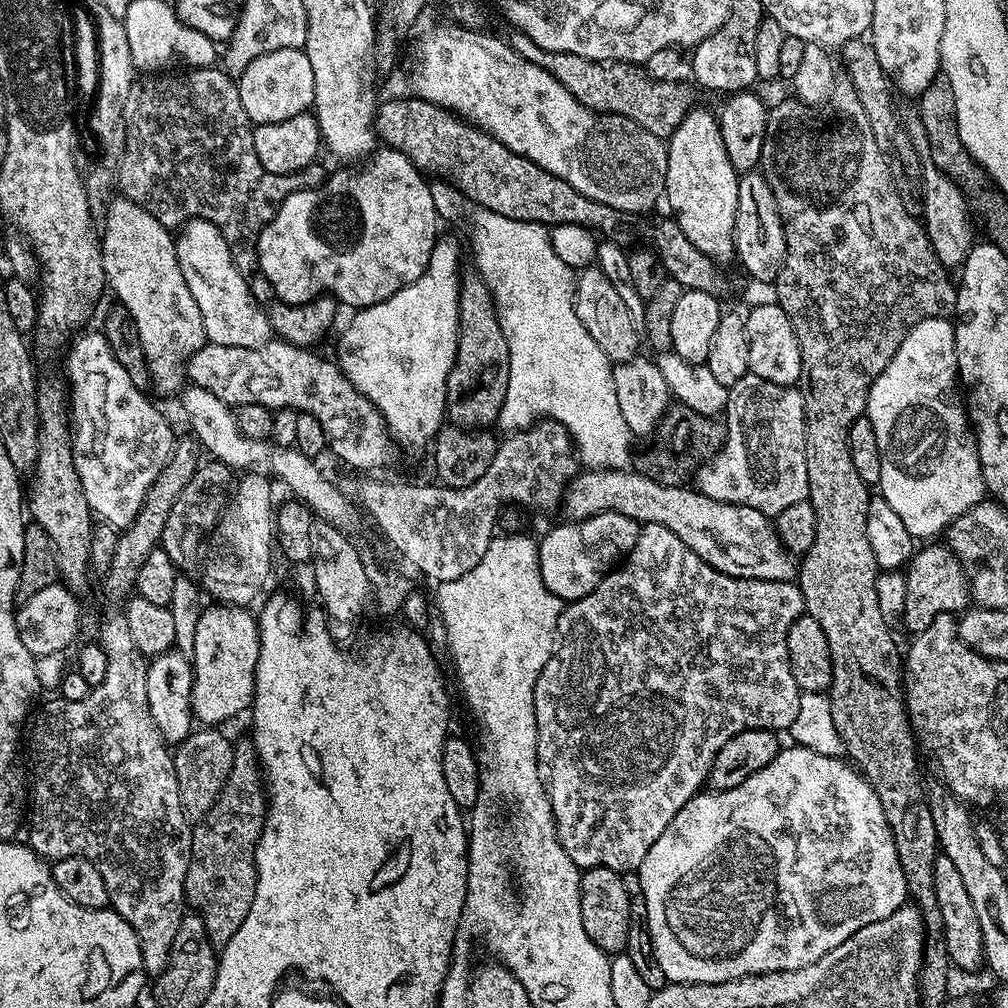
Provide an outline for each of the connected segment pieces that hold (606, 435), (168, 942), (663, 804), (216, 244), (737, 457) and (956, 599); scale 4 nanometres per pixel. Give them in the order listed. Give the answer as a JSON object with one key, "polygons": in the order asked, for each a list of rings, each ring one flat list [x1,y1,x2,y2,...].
{"polygons":[[[436,178,430,186,437,217,468,216,472,250,476,254,475,271,492,292,496,317,502,326,502,334,506,334,506,346,510,346,510,382,506,382,506,402,502,402,499,427,511,434,531,428,541,418,547,418,562,425,572,437,581,465,627,469,634,460,634,435,627,428,618,406,612,377,614,364,602,346,590,338,586,326,582,326,582,318,578,318,574,303,577,273,554,252,549,229,538,222,522,222,518,218,506,218,506,214,494,214,494,210,487,210,462,194,451,181]],[[116,610,113,616,108,616,100,624,98,642,102,650,106,650,106,678,98,687,91,689,86,698,78,702,60,702,57,708,44,712,40,721,32,728,32,784,30,780,30,820,32,816,32,829,26,837,27,843,37,856,48,862,55,862,62,858,81,856,94,866,98,866,98,874,102,874,102,882,106,882,108,903,113,912,116,912,134,930,142,950,144,971,149,977,155,978,166,966,170,950,174,946,174,934,178,934,180,919,186,914,186,901,184,898,184,883,186,870,192,853,192,828,189,817,184,811,178,790,178,778,172,765,173,753,169,745,160,737,160,731,154,726,154,718,150,718,150,702,146,698,146,674,148,665,145,657,141,656,138,646,134,646,134,638,130,634,130,626,126,626,123,611]],[[657,524,643,525,634,550,628,553,623,563,615,570,607,573,593,592,586,594,581,600,571,601,565,607,564,611,560,613,558,626,556,627,556,648,550,654,550,662,546,662,546,666,542,666,542,670,538,674,538,682,534,686,534,718,536,719,538,778,548,795,548,801,552,807,552,817,556,823,558,842,562,844,562,850,566,850,566,854,570,854,570,858,576,863,577,868,581,870,585,868,609,868,621,874,628,874,633,870,639,869,641,862,646,858,646,854,650,854,650,846,654,846,654,842,658,838,662,838,662,830,666,830,666,826,670,826,674,814,678,814,678,810,682,810,682,806,686,806,686,802,690,802,690,798,697,795,705,787,708,772,712,768,716,752,722,750,722,746,726,746,726,742,730,742,730,738,734,738,734,734,742,734,742,730,750,730,751,728,791,729,794,722,794,714,798,714,798,702,802,693,800,687,794,682,794,674,790,670,786,638,792,623,802,615,805,615,804,599,802,598,802,590,799,583,786,580,739,580,721,572,706,570,704,560,694,555,680,541,678,534,674,534,674,530,666,530,666,526,658,526]],[[194,218,181,227,175,241,179,268,186,279,190,294,194,297,194,302,198,305,199,313,202,314,205,339,216,345,242,348,260,347,269,342,274,333,269,324,268,314,254,298,245,273,240,272,233,262,225,236,221,234,220,228,208,220]],[[743,376,728,389,726,435,719,445,720,453,712,460,712,468,701,467,698,491,715,500,750,506,774,518,786,506,802,502,808,494,806,478,806,406,804,394,796,386,778,386,766,378]],[[928,542,924,549,913,551,912,559,906,565,906,606,904,607,903,627,909,628,909,633,924,632,938,614,960,614,969,607,970,593,968,579,964,573,964,567,958,562,955,554,949,550,947,543]]]}

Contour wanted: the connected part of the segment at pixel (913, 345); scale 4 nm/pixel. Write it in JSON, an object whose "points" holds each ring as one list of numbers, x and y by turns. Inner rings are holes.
{"points":[[942,316,938,318,926,318,922,322,918,322,918,326,914,326,914,330,910,330,906,334,906,338,902,338,902,346,898,346,894,358,890,358,886,370,882,370,882,374,878,374,878,378,872,383,872,389,868,391,866,414,870,418,870,426,874,426,874,435,878,438,878,454,882,458,882,474,880,475,880,483,878,485,879,495,884,496,886,502,890,502,890,507,896,511,898,518,902,518,902,526,906,526,906,530,910,530,913,538,920,538,920,536,928,536,924,538,939,537,936,535,939,532,941,535,949,524,952,524,962,514,966,514,966,510,978,506,985,500,986,489,982,466,978,458,976,434,970,423,966,404,962,399,961,389,958,387,958,373,956,371,956,325,951,319]]}

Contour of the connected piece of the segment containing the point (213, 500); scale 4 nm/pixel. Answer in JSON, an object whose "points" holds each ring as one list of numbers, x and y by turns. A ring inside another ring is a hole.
{"points":[[208,460,207,463,201,463,190,478,190,482,182,488,182,493,170,510,170,515,166,518,166,524,163,527,160,547,170,556,174,562,177,571,192,576,201,569,200,554,202,546,204,550,205,542,216,527,222,511,224,511,228,495,231,491,234,474,233,471,220,461]]}

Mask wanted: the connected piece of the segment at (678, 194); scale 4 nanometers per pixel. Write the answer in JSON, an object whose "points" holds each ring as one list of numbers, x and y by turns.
{"points":[[693,107,674,129,668,146,668,169,666,170,666,204,672,207,671,215,676,224,717,265,733,263,736,255,734,222,738,210,738,186,740,176,730,166,726,155,726,142,722,142,720,121,715,111,707,112]]}

